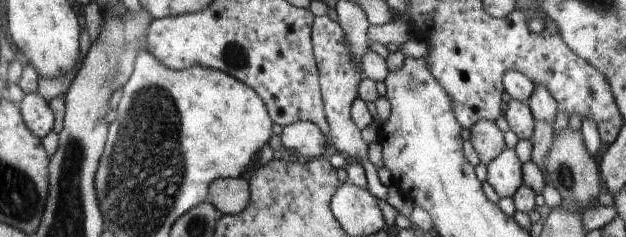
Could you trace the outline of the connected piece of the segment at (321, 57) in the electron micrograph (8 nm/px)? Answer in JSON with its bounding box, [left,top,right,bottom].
[312,16,388,202]

